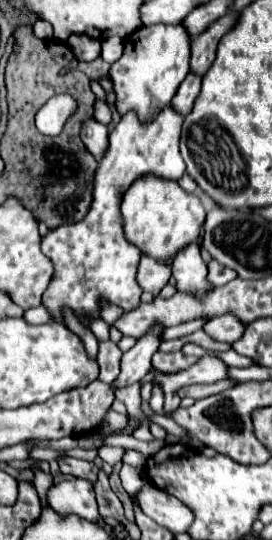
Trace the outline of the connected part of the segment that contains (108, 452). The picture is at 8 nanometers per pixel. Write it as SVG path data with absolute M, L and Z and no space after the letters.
M102 446L98 450L98 456L100 457L100 459L110 465L114 465L120 459L122 459L124 453L124 448L115 446Z

